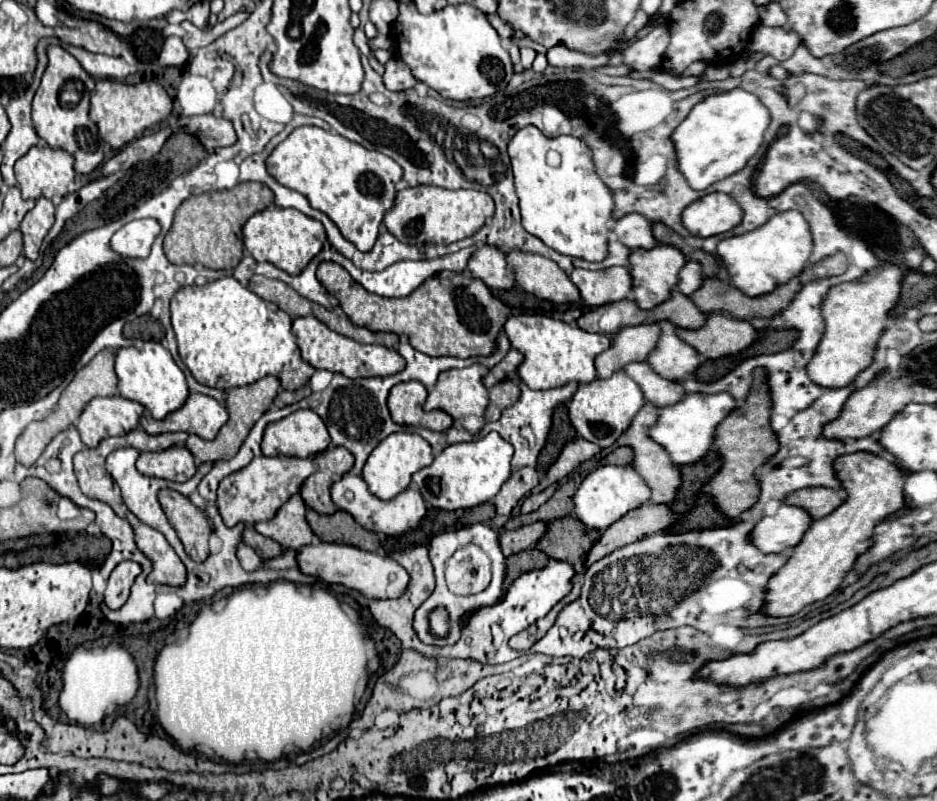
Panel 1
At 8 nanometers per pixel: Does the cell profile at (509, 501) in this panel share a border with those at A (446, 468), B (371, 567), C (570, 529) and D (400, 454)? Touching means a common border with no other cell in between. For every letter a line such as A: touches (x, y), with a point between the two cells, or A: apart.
A: touches (502, 485)
B: apart
C: apart
D: apart

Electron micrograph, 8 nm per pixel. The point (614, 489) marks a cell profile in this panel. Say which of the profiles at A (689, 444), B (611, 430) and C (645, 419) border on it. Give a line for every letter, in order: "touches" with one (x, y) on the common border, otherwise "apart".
A: apart
B: apart
C: touches (642, 480)

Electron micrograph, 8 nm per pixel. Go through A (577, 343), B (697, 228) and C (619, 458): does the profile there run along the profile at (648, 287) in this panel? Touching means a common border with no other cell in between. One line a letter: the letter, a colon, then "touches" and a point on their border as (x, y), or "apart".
A: apart
B: apart
C: apart

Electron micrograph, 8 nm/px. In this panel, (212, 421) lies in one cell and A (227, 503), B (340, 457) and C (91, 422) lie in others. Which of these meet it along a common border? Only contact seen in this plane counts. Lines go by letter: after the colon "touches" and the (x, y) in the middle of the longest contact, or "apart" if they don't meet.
A: apart
B: apart
C: touches (140, 418)

